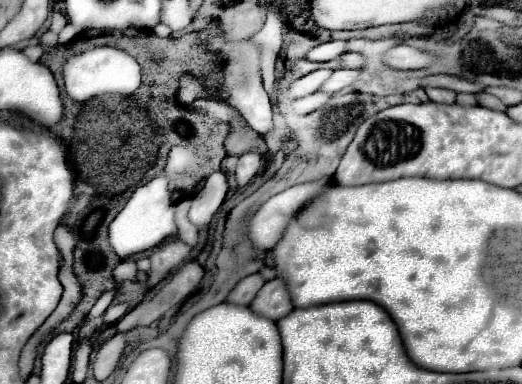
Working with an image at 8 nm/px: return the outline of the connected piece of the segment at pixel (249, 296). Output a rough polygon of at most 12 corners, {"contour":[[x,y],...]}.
{"contour":[[260,274],[246,276],[226,302],[248,306],[266,280]]}

